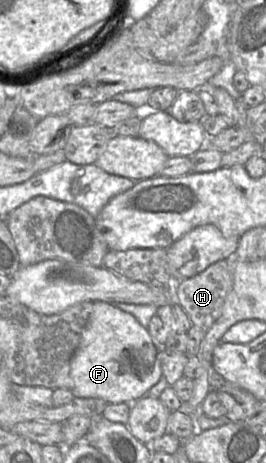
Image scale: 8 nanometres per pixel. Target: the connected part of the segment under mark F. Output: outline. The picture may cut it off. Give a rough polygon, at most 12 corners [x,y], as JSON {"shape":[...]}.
{"shape":[[96,301],[71,392],[133,403],[163,377],[132,314]]}

